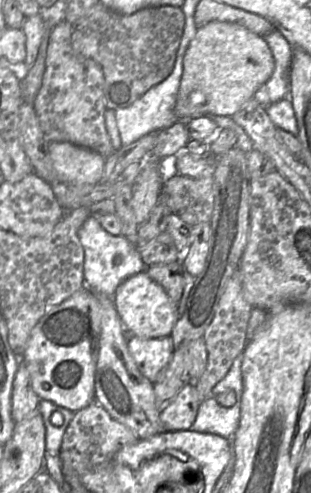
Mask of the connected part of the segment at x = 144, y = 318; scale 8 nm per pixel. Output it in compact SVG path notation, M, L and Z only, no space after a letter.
M146 270L122 282L112 297L123 326L141 338L162 338L171 335L177 322L177 306L161 285L153 281Z

